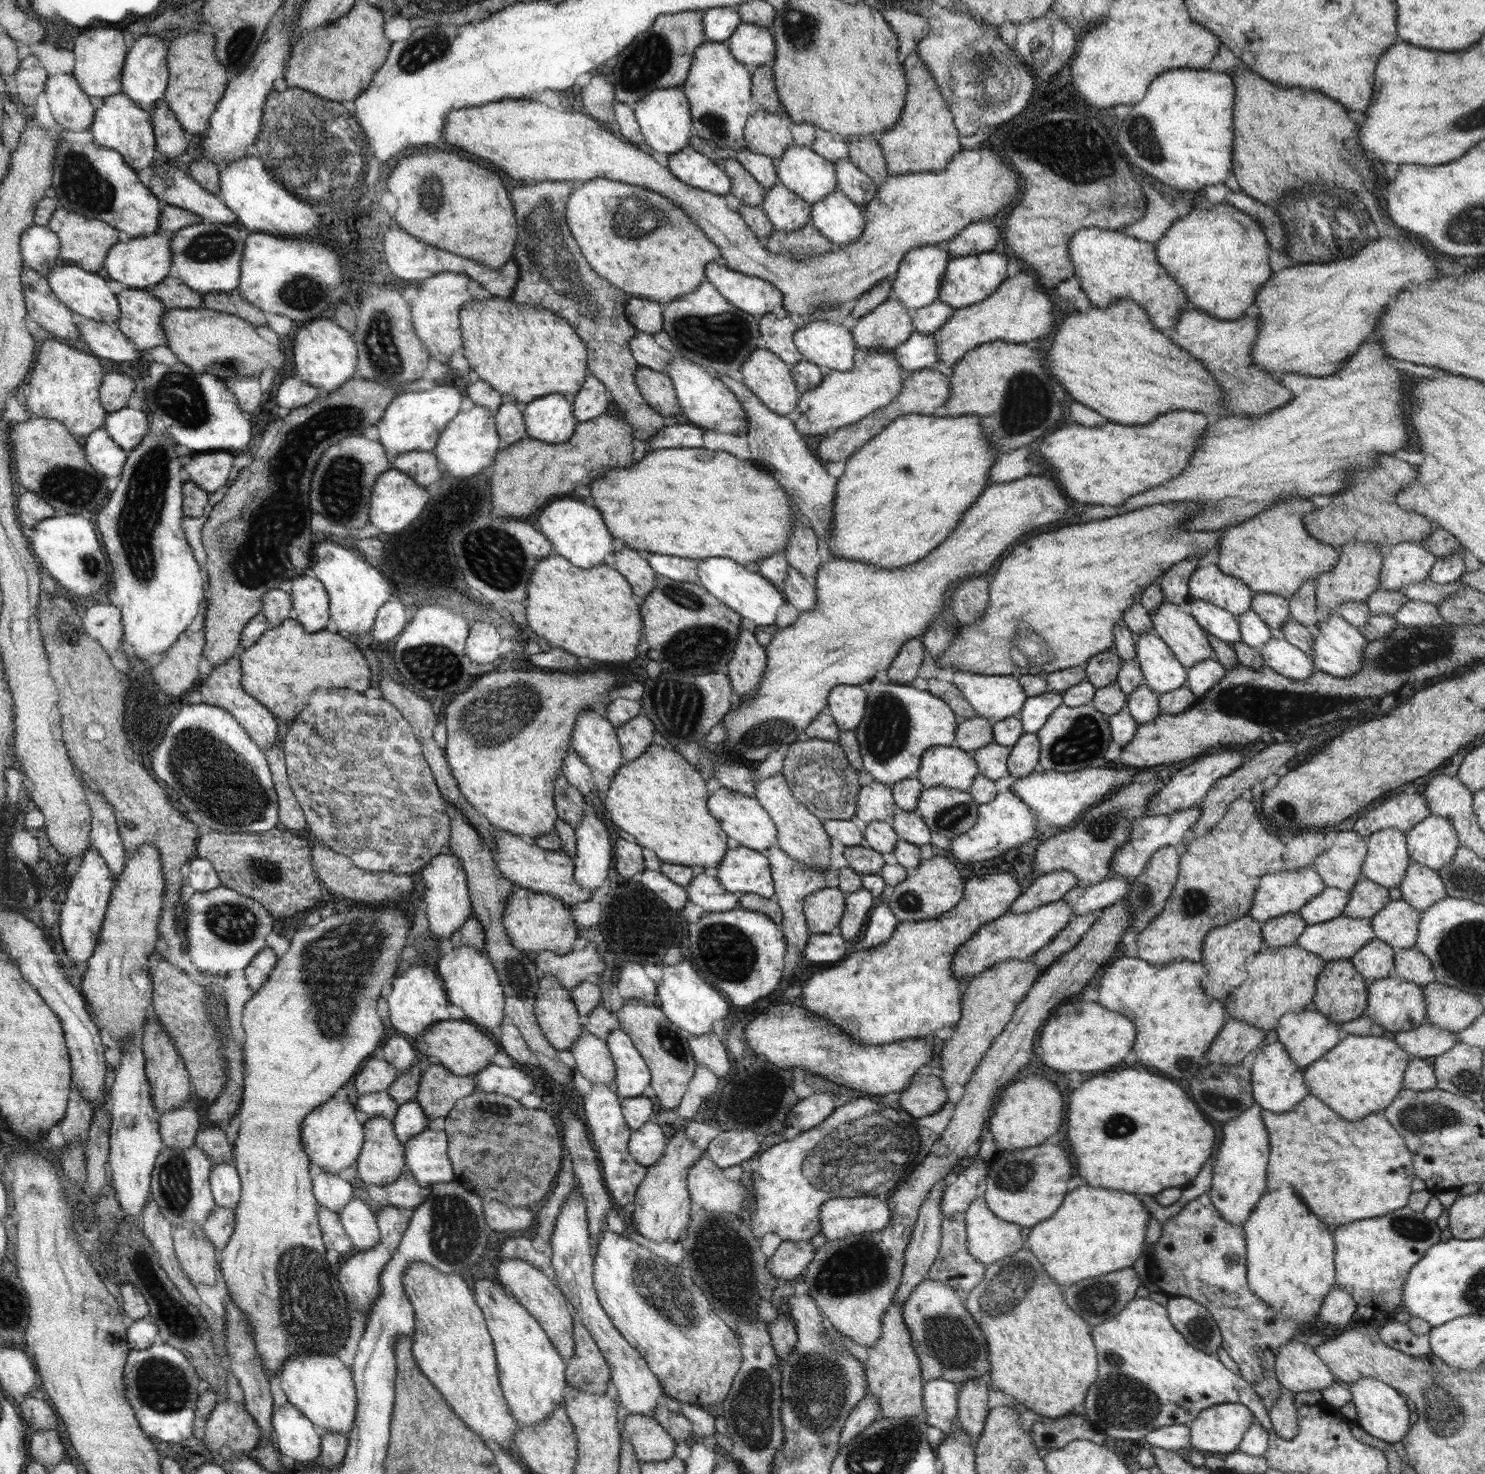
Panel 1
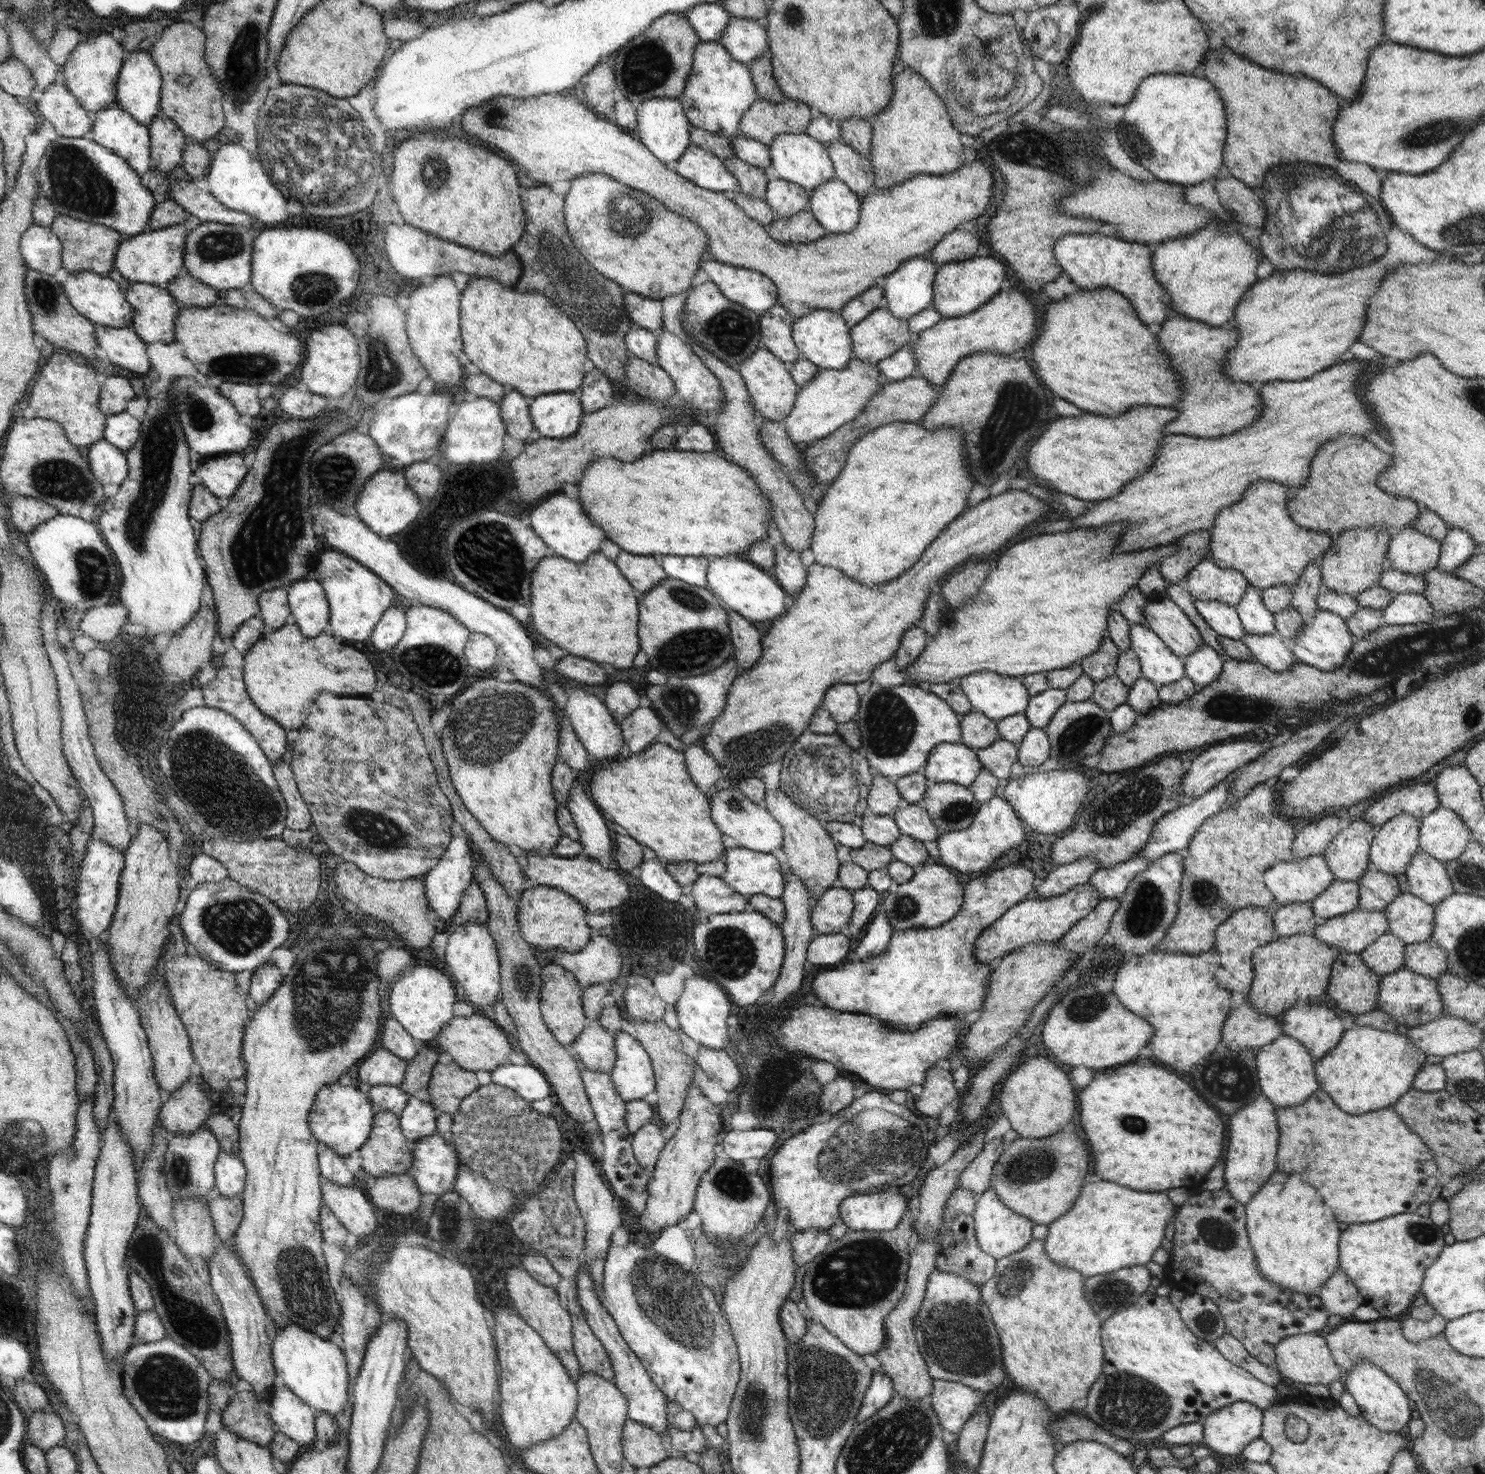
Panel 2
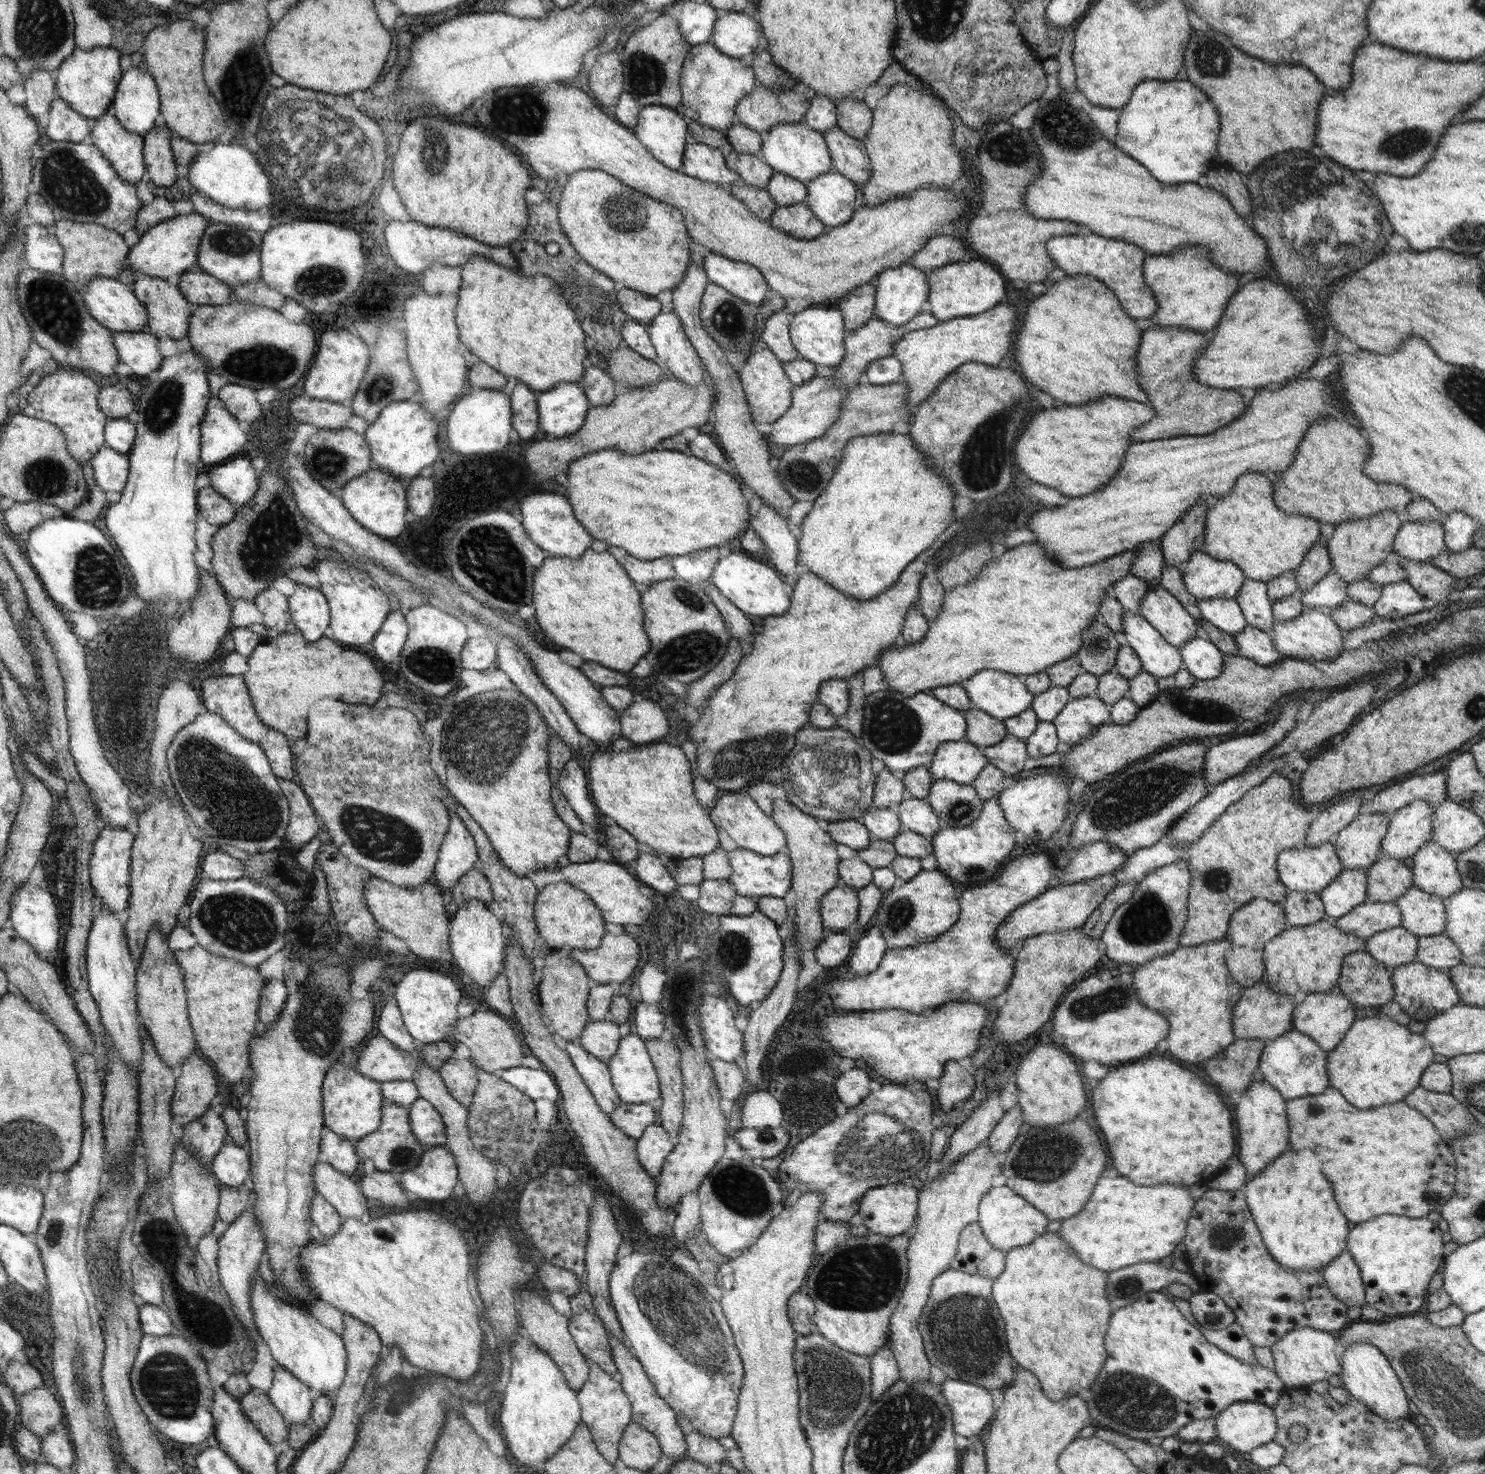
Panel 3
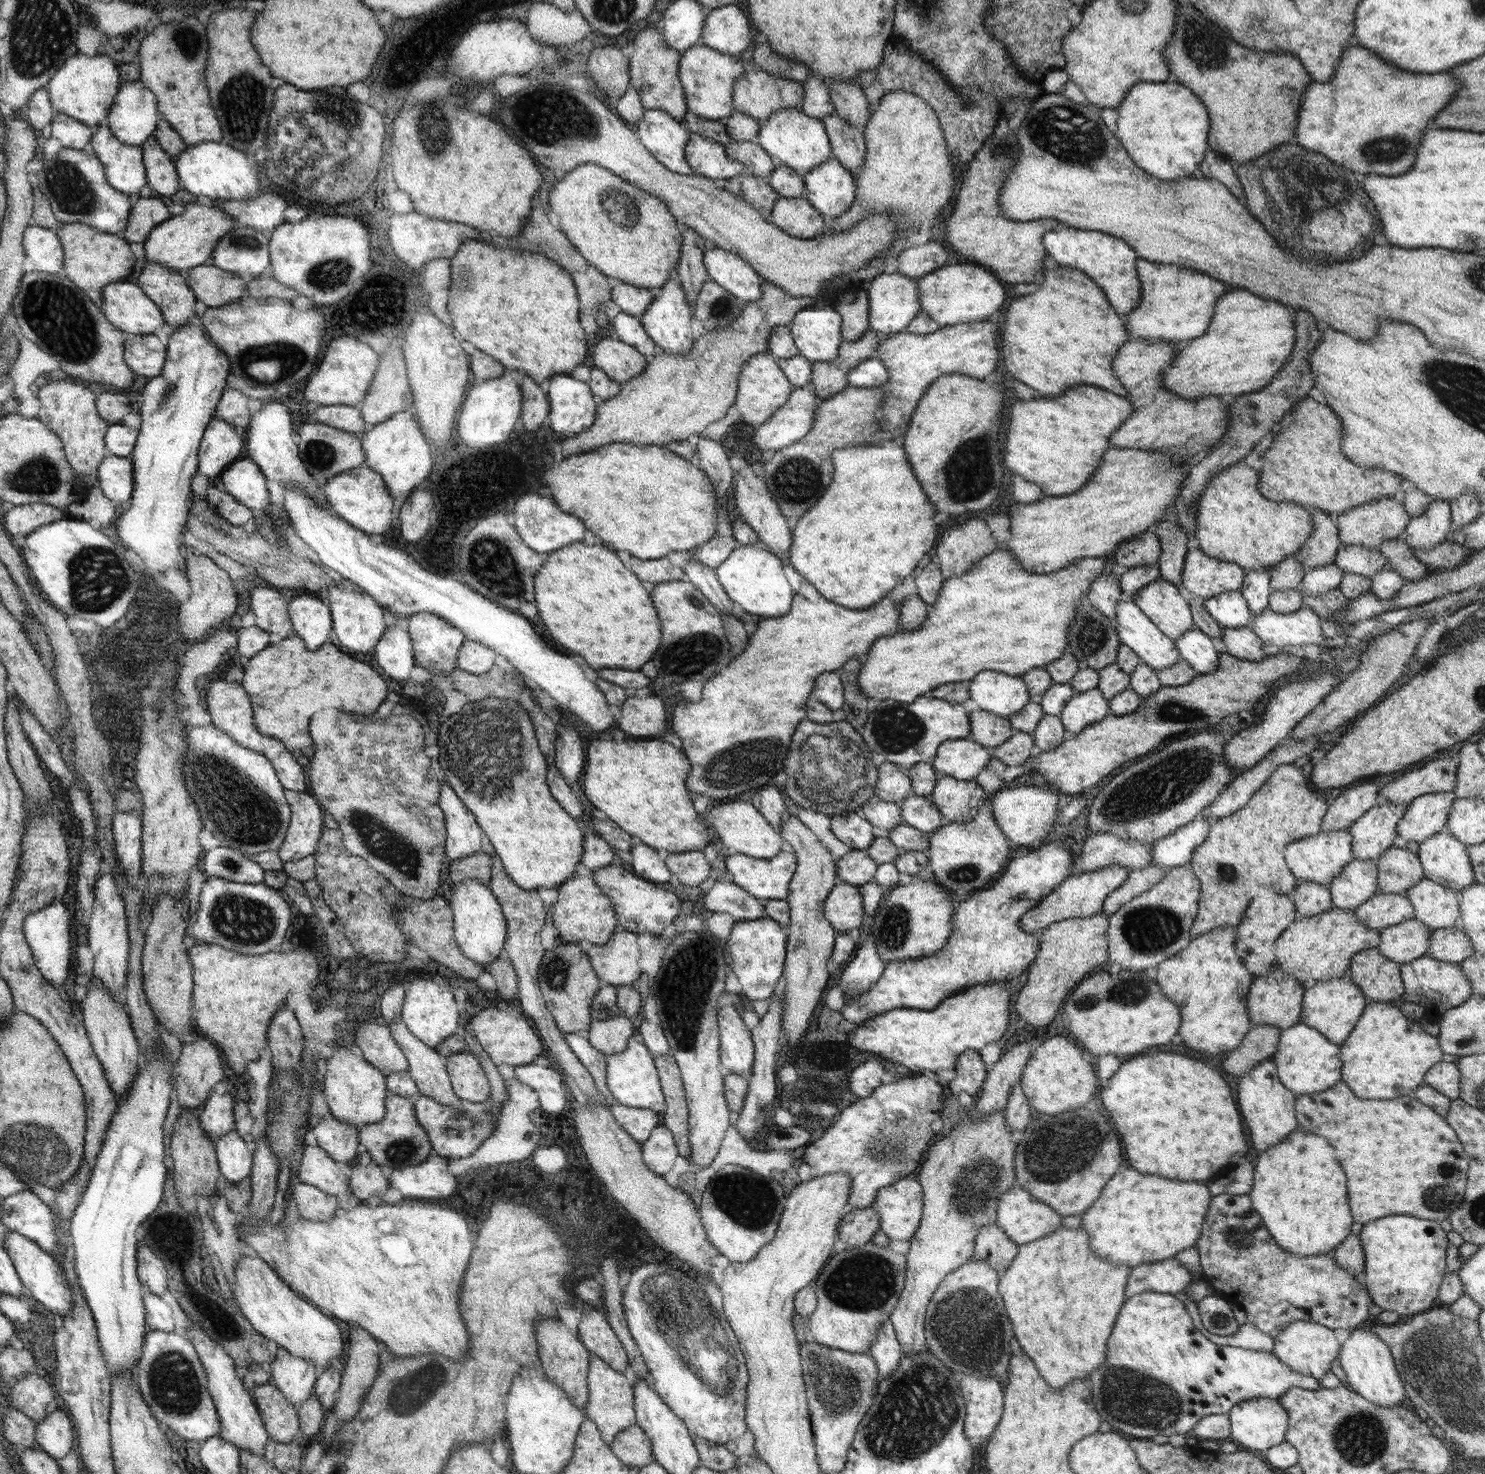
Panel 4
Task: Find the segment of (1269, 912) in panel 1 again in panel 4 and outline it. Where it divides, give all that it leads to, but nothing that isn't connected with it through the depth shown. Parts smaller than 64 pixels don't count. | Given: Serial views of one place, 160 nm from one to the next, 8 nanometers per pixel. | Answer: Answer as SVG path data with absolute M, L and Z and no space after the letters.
M1349 829L1318 833L1291 842L1284 852L1284 860L1298 882L1309 880L1327 886L1344 870L1344 867L1351 860L1355 859L1351 842L1352 835L1349 833Z

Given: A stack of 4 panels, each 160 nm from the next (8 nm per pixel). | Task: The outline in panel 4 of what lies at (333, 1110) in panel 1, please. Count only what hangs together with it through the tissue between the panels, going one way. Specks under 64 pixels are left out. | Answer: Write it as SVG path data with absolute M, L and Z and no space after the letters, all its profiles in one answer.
M338 1046L331 1058L322 1062L325 1070L324 1092L330 1114L344 1124L362 1126L380 1122L387 1116L386 1098L387 1078L378 1069L372 1067L368 1060L346 1049Z

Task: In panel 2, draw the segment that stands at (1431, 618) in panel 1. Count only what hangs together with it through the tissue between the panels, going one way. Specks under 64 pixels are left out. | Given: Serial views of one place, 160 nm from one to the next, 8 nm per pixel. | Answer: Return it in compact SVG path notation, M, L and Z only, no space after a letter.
M1413 592L1395 594L1392 602L1383 608L1386 625L1405 625L1428 622L1434 614L1430 601L1422 594Z

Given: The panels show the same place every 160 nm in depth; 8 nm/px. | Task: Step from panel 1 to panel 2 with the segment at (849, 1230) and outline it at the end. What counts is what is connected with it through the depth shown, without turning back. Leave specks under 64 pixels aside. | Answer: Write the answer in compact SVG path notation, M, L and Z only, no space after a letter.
M888 1190L878 1194L854 1194L841 1202L840 1219L849 1230L889 1231L903 1220L909 1208L909 1197Z

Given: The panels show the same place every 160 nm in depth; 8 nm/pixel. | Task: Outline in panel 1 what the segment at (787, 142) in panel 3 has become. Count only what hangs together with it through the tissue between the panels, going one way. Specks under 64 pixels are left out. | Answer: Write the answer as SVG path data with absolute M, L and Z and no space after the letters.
M791 146L782 157L776 158L774 163L778 168L780 182L811 205L822 201L823 198L828 197L829 194L838 189L835 165L816 154L816 151L812 150L811 147Z

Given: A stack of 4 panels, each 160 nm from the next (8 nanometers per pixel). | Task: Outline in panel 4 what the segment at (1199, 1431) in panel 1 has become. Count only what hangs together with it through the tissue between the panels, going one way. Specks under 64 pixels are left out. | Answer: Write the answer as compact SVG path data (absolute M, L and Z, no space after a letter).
M1269 1398L1240 1402L1228 1412L1229 1440L1254 1452L1262 1453L1286 1442L1288 1411L1279 1400Z

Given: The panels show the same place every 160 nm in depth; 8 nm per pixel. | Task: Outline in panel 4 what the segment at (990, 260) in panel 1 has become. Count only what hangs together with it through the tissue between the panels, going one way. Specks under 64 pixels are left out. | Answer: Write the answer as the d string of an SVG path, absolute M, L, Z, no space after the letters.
M974 264L943 266L916 281L924 312L927 312L941 327L990 320L1006 300L1004 284L988 270Z

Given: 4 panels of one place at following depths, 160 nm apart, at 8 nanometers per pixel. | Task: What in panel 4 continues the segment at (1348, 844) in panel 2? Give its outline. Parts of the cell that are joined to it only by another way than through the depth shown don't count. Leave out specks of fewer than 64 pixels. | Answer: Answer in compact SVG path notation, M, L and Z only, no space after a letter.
M1391 802L1373 806L1352 823L1352 852L1358 860L1375 860L1393 846L1397 836L1396 825L1404 816L1405 804Z

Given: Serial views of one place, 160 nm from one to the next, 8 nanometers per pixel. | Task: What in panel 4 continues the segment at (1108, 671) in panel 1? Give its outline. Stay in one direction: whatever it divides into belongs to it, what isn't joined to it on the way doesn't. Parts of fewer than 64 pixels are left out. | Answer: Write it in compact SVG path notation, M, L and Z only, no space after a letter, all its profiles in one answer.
M1083 599L1068 631L1067 650L1083 665L1100 670L1116 662L1120 645L1114 620Z

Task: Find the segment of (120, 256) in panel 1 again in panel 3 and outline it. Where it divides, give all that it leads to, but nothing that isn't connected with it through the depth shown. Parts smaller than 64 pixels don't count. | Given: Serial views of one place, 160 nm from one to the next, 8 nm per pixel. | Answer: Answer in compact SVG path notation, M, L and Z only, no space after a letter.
M192 212L180 215L178 218L161 222L159 225L148 229L140 242L132 246L128 254L129 266L137 276L153 276L173 281L186 271L192 264L198 262L200 239L211 223L201 214Z

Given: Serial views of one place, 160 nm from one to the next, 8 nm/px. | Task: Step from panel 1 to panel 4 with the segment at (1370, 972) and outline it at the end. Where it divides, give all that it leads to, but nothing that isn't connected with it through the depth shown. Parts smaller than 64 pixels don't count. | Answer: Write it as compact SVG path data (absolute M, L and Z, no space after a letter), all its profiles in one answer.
M1415 918L1400 925L1390 926L1380 931L1380 944L1377 948L1382 957L1404 964L1428 954L1432 930Z

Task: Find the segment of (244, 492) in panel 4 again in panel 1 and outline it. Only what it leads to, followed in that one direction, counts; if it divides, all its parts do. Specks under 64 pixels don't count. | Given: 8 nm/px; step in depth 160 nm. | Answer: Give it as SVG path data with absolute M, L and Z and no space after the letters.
M216 451L212 454L193 453L184 466L188 472L188 481L208 493L227 484L234 456L228 451Z

